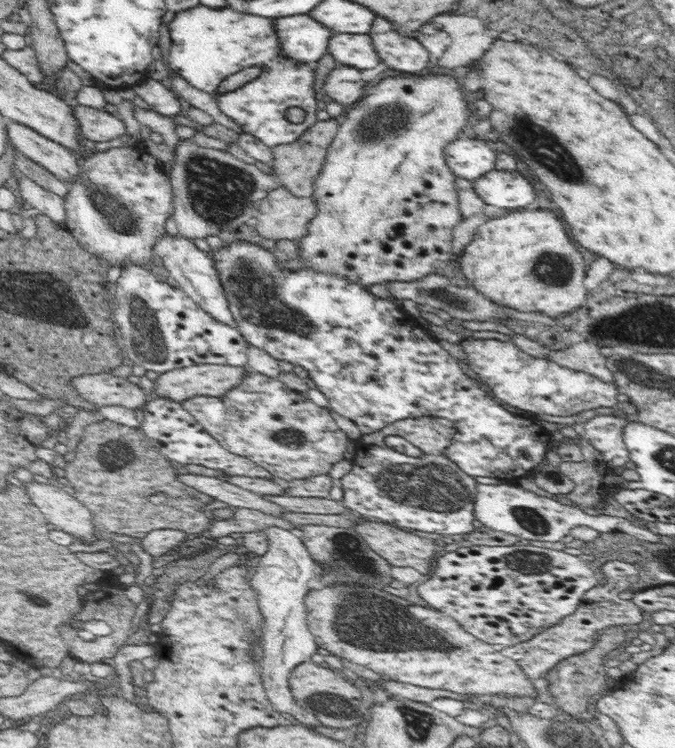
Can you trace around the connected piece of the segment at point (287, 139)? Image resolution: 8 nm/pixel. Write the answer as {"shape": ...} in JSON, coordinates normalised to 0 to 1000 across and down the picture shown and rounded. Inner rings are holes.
{"shape":[[[296,5],[281,11],[281,13],[264,16],[258,21],[258,27],[249,32],[249,37],[252,37],[250,44],[252,51],[255,51],[252,60],[255,64],[250,64],[252,91],[270,102],[281,115],[317,128],[323,144],[344,163],[356,167],[359,178],[373,179],[403,199],[415,193],[439,190],[459,168],[465,170],[465,166],[470,164],[468,150],[471,150],[473,130],[465,122],[467,87],[439,82],[418,72],[415,52],[412,52],[412,44],[406,39],[406,27],[375,19],[356,19],[356,16],[347,16],[341,11],[323,16],[323,13],[314,13],[314,11]],[[370,88],[388,91],[388,99],[379,107],[361,112],[350,123],[344,120],[338,126],[323,124],[323,115],[329,112],[329,107],[335,107],[341,99],[350,99],[350,96],[370,91]],[[433,142],[441,142],[453,150],[449,163],[433,164],[424,159],[424,147]]]}

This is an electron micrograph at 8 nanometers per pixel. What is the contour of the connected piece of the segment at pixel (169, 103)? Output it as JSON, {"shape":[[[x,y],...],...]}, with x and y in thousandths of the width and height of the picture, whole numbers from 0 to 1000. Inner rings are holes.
{"shape":[[[219,104],[216,108],[199,112],[196,118],[222,140],[227,148],[256,156],[267,150],[262,126],[243,116],[239,108]]]}

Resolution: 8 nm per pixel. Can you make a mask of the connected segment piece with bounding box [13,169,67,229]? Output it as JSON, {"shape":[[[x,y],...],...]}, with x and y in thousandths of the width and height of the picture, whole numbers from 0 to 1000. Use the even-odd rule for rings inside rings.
{"shape":[[[28,226],[21,227],[21,237],[27,241],[27,263],[40,273],[41,277],[56,279],[62,287],[77,293],[92,306],[99,306],[98,275],[95,267],[53,247],[53,243],[39,237]]]}

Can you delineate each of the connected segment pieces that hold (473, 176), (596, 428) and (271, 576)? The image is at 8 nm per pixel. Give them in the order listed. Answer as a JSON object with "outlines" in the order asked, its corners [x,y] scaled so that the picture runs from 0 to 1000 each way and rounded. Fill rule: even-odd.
{"outlines":[[[[696,179],[667,190],[658,198],[658,210],[667,229],[677,238],[705,242],[732,226],[735,202],[732,202],[716,183]]],[[[914,552],[883,555],[864,567],[865,586],[889,604],[896,620],[905,626],[932,618],[932,604],[923,592],[921,574],[927,560]]],[[[399,703],[391,715],[397,722],[396,737],[390,741],[378,763],[370,769],[370,779],[382,793],[382,810],[390,821],[388,865],[391,866],[387,890],[387,909],[397,937],[413,953],[424,952],[439,960],[450,972],[471,973],[476,967],[459,947],[449,945],[436,936],[428,920],[428,905],[439,890],[459,882],[473,870],[455,836],[452,797],[471,771],[468,749],[459,743],[444,714]]]]}

